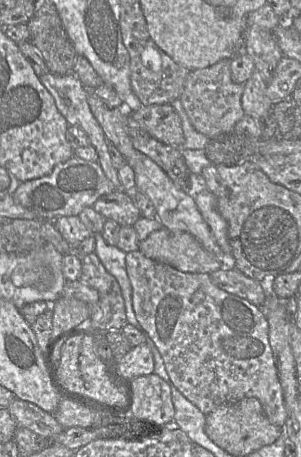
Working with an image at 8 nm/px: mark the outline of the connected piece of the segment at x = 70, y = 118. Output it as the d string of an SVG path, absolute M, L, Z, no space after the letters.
M49 71L48 73L40 76L39 79L54 98L58 111L66 119L68 125L77 126L85 131L89 138L90 145L93 146L98 153L98 163L100 164L106 177L116 189L121 189L118 170L114 168L109 153L110 143L107 141L100 124L94 117L88 104L88 90L73 73L67 75L56 75Z

